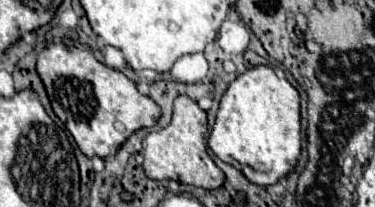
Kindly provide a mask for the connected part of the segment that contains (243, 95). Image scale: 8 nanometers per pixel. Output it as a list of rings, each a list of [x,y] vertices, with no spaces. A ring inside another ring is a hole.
[[[266,65],[248,69],[238,75],[222,95],[208,145],[224,163],[240,169],[256,185],[276,183],[294,169],[300,157],[298,91]]]

